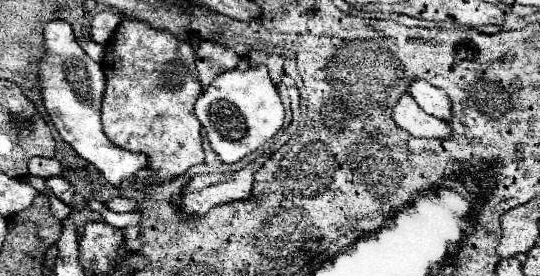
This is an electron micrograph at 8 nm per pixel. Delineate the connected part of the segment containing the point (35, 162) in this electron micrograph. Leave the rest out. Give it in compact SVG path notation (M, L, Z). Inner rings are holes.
M32 157L28 163L28 173L48 179L54 175L62 175L62 165L56 159L46 159L46 157Z

